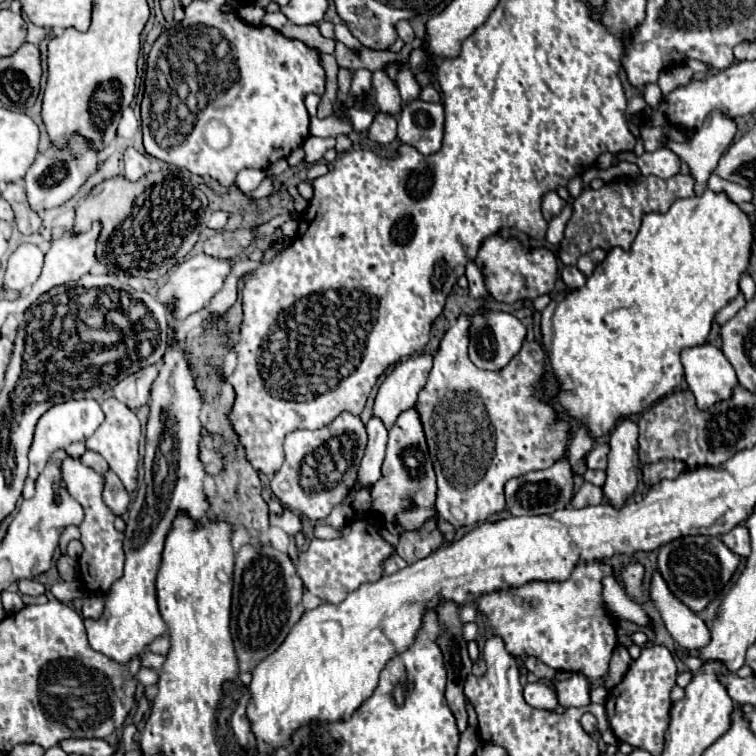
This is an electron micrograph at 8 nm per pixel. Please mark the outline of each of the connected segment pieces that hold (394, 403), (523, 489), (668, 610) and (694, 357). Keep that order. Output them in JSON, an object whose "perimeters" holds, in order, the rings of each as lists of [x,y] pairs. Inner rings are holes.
{"perimeters":[[[[423,352],[399,362],[381,382],[373,414],[379,416],[387,428],[395,422],[395,416],[403,412],[403,408],[411,408],[417,400],[417,392],[427,382],[427,376],[433,368],[435,352]]],[[[561,458],[547,470],[529,472],[527,476],[509,480],[505,486],[505,496],[507,496],[507,508],[513,516],[541,516],[565,508],[573,496],[573,472],[569,460]]],[[[659,572],[651,578],[651,600],[659,610],[667,632],[685,650],[699,650],[711,640],[709,628],[695,612],[691,612],[683,602],[679,602],[667,588]]],[[[701,344],[681,350],[685,380],[697,400],[699,410],[707,410],[719,400],[727,400],[739,384],[731,362],[713,344]]]]}

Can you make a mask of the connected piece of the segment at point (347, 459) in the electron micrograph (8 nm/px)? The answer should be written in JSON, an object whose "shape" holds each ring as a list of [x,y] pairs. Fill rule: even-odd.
{"shape":[[[341,412],[331,424],[319,430],[293,430],[285,438],[285,462],[275,472],[271,490],[283,506],[307,516],[309,520],[323,520],[329,516],[333,506],[341,504],[351,494],[365,446],[365,424],[351,412]],[[331,440],[335,440],[335,446],[331,446]]]}

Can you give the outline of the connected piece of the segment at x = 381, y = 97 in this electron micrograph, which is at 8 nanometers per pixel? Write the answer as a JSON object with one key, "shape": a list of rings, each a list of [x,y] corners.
{"shape":[[[385,70],[373,72],[373,94],[377,100],[377,106],[381,112],[387,112],[391,116],[397,116],[401,110],[401,98],[397,84],[389,78]]]}

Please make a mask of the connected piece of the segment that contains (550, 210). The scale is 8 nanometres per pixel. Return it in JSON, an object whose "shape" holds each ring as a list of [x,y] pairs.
{"shape":[[[549,192],[545,198],[543,198],[543,216],[547,220],[551,220],[553,216],[557,216],[565,206],[565,200],[561,200],[555,192]]]}

